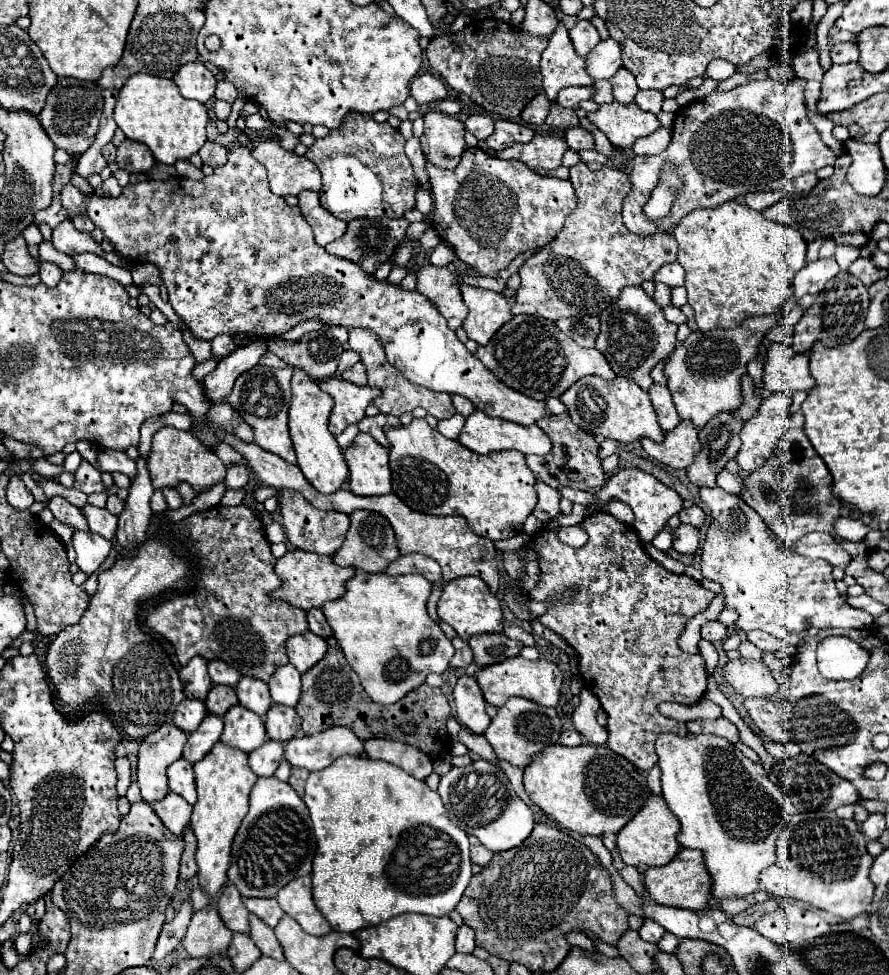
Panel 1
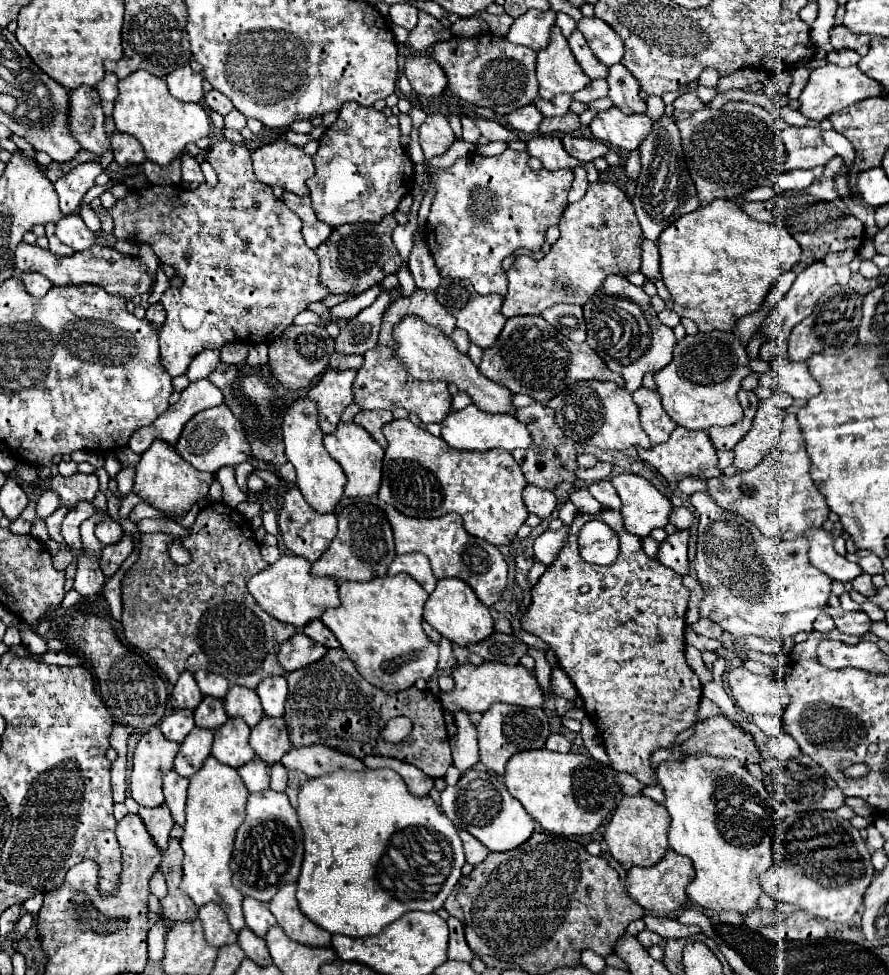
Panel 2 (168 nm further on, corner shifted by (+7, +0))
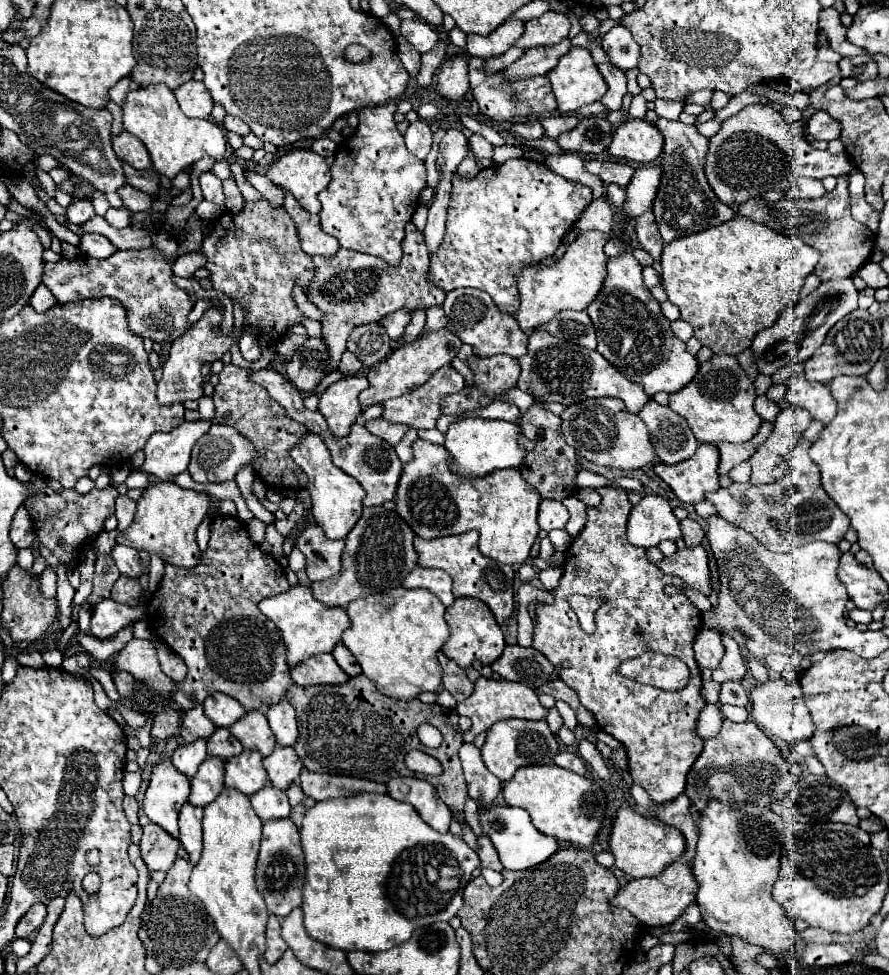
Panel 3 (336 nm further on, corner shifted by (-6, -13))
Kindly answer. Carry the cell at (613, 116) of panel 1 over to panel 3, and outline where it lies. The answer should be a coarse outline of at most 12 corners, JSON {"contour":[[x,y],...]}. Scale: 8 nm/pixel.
{"contour":[[625,119],[613,133],[613,157],[651,163],[663,135],[645,119]]}

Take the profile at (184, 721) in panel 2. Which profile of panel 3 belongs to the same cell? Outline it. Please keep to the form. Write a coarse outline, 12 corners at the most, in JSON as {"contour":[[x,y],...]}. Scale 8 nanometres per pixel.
{"contour":[[207,741],[181,743],[171,757],[181,773],[193,777],[207,757]]}

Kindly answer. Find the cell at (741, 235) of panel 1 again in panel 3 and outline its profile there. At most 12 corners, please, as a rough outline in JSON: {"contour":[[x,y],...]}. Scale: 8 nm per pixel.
{"contour":[[735,215],[665,245],[663,289],[713,353],[799,301],[819,251]]}

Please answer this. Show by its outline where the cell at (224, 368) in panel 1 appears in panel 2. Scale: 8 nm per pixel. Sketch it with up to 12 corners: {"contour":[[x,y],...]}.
{"contour":[[206,378],[190,384],[128,446],[144,454],[154,440],[174,446],[184,424],[222,404],[222,392]]}

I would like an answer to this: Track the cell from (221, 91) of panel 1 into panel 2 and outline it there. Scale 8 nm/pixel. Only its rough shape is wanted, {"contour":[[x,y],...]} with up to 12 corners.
{"contour":[[218,90],[204,96],[210,110],[226,116],[234,110],[224,94]]}

